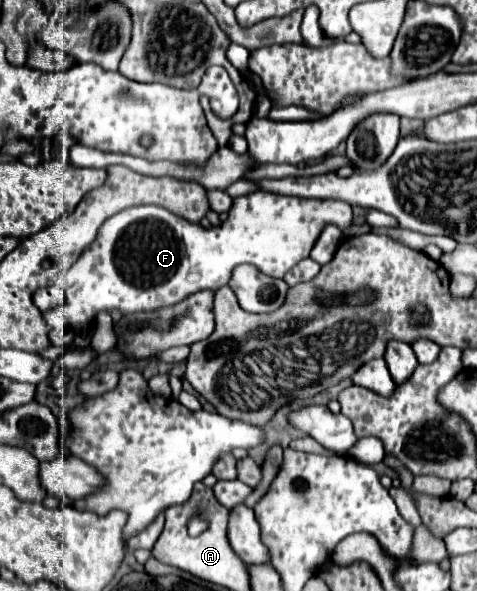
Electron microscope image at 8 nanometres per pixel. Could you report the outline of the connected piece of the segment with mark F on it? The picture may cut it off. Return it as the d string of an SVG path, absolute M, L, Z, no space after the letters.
M264 190L234 198L234 210L230 210L222 226L210 230L198 230L198 224L180 218L162 206L132 206L114 214L106 224L102 224L98 238L68 270L66 304L58 306L58 312L62 312L62 316L68 320L70 332L76 336L86 336L94 328L100 312L110 314L120 310L122 314L136 314L174 306L200 290L222 288L230 282L234 268L240 264L252 264L266 276L284 278L284 274L290 272L302 258L310 256L310 250L326 224L336 224L340 230L344 230L350 226L352 217L352 208L346 202L282 196Z

